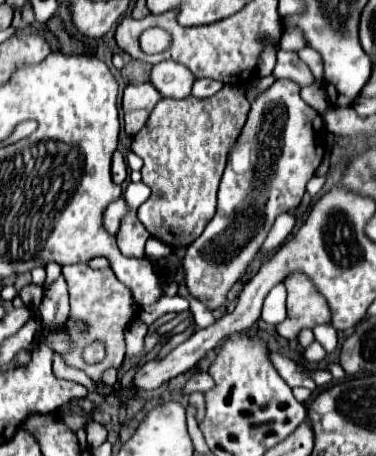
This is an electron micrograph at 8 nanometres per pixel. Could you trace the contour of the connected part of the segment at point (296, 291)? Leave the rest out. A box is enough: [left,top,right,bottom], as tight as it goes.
[276,274,332,340]

